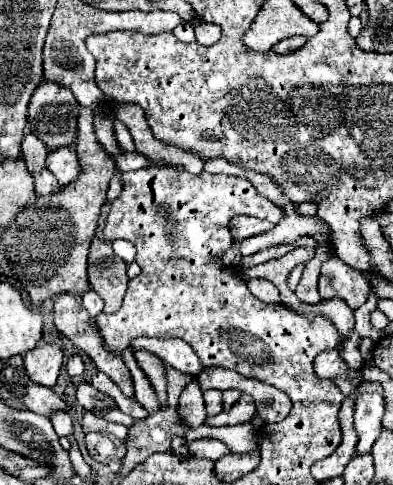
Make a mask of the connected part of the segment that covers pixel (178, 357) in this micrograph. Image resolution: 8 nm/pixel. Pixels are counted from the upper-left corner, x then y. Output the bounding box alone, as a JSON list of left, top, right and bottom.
[130,336,202,376]

